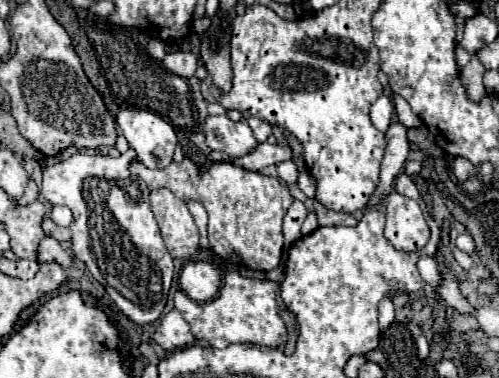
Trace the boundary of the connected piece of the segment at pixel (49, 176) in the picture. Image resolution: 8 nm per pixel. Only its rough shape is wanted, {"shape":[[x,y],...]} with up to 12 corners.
{"shape":[[80,150],[42,196],[74,212],[76,260],[132,322],[156,322],[174,258],[130,156]]}

